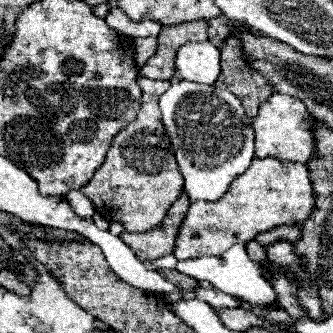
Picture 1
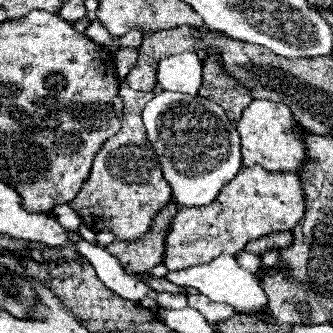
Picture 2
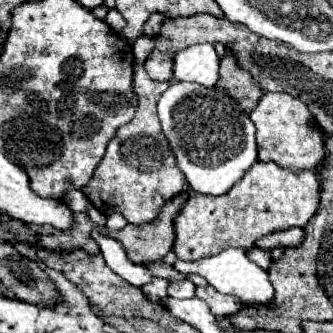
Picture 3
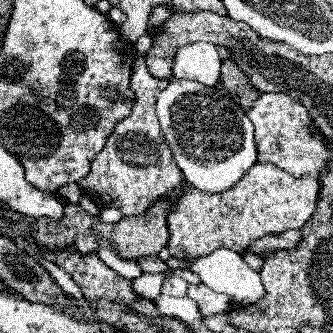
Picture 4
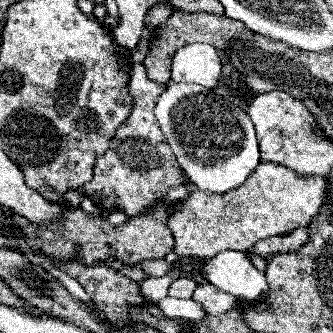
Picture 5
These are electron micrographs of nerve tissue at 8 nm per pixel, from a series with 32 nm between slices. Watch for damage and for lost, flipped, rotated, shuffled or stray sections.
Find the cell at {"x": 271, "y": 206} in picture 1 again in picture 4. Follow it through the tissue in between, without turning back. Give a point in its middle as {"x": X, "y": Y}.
{"x": 268, "y": 201}

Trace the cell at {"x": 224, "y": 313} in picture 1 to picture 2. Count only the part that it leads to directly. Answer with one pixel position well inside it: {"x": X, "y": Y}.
{"x": 324, "y": 269}

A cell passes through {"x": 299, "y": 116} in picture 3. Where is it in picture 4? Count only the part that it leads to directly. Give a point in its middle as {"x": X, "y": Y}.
{"x": 285, "y": 136}

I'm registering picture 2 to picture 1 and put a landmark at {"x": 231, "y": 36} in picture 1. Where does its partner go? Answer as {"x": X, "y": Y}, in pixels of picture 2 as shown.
{"x": 212, "y": 44}

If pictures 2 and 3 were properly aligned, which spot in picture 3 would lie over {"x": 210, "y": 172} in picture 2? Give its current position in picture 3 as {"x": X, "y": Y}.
{"x": 223, "y": 164}

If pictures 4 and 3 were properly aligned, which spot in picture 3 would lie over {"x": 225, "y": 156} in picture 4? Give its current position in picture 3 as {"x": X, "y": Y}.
{"x": 227, "y": 157}

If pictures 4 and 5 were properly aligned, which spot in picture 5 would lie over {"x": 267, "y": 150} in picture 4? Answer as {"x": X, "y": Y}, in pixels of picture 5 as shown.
{"x": 269, "y": 149}

